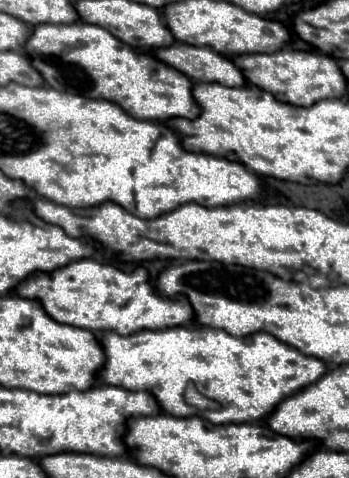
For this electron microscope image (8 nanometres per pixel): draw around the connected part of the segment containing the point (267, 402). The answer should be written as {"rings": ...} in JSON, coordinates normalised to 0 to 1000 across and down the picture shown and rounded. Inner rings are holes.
{"rings":[[[510,682],[476,690],[401,690],[372,703],[304,695],[287,707],[304,762],[281,778],[298,803],[361,816],[418,816],[447,828],[458,854],[493,870],[579,870],[607,887],[751,883],[779,858],[848,816],[905,799],[934,762],[871,745],[842,724],[791,711],[779,699],[734,695],[716,711],[659,703],[596,682]],[[556,799],[567,820],[630,841],[630,858],[567,858],[527,841],[533,803]]]}

